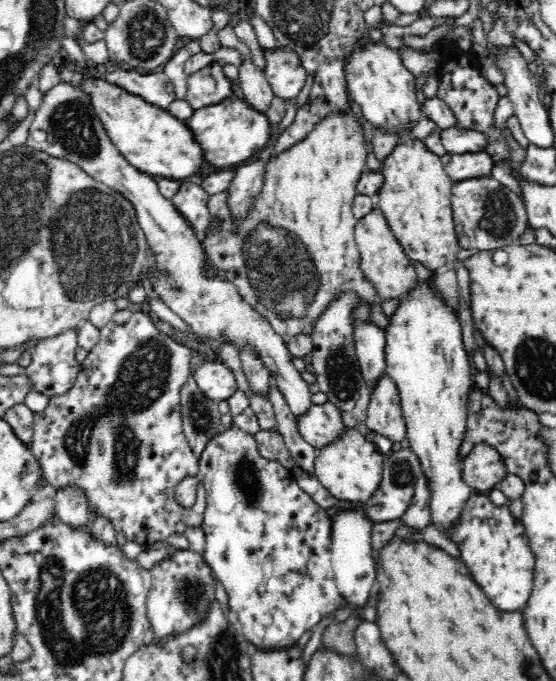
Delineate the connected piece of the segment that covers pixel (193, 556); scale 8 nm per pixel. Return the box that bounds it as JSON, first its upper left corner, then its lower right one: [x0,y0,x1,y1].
[145,544,217,646]

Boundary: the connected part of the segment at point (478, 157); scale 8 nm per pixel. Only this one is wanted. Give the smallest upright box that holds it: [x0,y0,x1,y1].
[439,150,493,183]

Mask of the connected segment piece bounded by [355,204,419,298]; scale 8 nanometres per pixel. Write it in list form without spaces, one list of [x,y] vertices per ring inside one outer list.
[[[375,204],[362,218],[357,219],[355,235],[360,253],[363,255],[361,267],[364,275],[375,283],[376,288],[374,289],[378,289],[382,297],[400,297],[419,286],[416,266],[406,257],[378,205]]]

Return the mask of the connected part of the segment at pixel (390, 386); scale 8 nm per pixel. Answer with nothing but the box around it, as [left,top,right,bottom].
[366,370,407,443]

